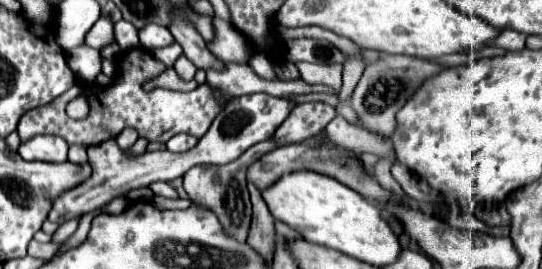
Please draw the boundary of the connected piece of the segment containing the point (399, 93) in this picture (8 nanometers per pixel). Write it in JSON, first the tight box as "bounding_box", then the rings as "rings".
{"bounding_box":[349,55,441,137],"rings":[[[383,55],[383,61],[377,61],[375,65],[369,65],[365,69],[355,91],[349,97],[349,105],[357,113],[363,129],[389,137],[389,135],[393,135],[393,129],[395,129],[395,113],[405,105],[405,99],[409,99],[427,77],[431,77],[439,71],[441,71],[439,65],[423,61],[419,57]]]}

